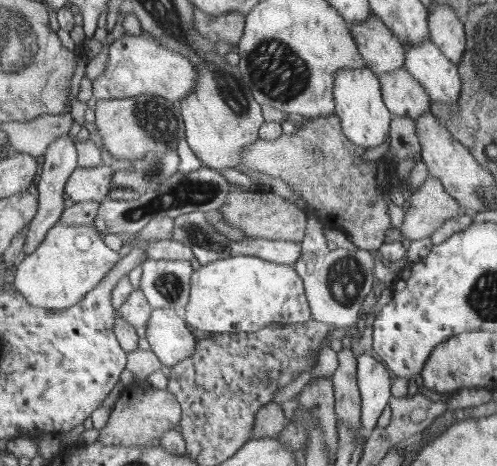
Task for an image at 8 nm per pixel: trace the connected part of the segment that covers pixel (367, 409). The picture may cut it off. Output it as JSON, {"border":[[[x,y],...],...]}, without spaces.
{"border":[[[373,352],[358,357],[359,384],[363,398],[362,426],[369,432],[377,426],[389,398],[389,374]]]}

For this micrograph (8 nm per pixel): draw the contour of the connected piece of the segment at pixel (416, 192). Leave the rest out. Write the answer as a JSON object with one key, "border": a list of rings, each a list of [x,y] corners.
{"border":[[[428,176],[423,184],[411,191],[398,229],[407,240],[421,240],[433,234],[445,219],[461,212],[460,202],[445,192],[439,180]]]}

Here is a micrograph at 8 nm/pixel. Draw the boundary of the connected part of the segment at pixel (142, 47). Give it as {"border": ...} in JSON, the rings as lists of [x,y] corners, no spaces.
{"border":[[[124,35],[108,48],[106,69],[94,80],[94,96],[97,100],[132,98],[139,95],[153,95],[171,102],[182,102],[189,93],[197,90],[198,71],[192,60],[159,46],[148,36]]]}

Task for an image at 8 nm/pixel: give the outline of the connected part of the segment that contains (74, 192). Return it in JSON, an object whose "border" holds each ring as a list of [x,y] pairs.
{"border":[[[113,164],[95,168],[77,167],[68,178],[65,192],[75,203],[87,200],[103,201],[112,189]]]}

